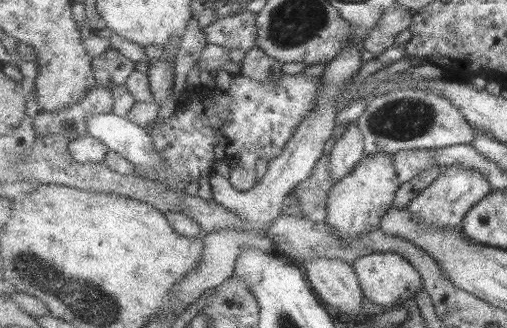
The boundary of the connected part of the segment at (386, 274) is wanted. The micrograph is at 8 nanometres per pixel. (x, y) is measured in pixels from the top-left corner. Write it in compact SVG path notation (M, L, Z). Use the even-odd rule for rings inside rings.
M380 252L359 257L352 262L365 297L383 307L400 306L406 299L414 298L423 285L421 273L405 258L396 252Z

